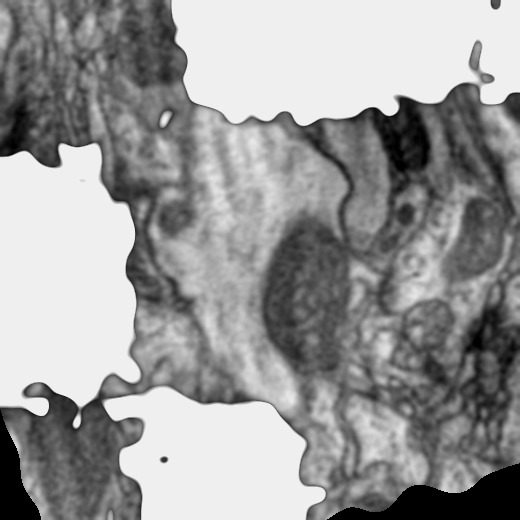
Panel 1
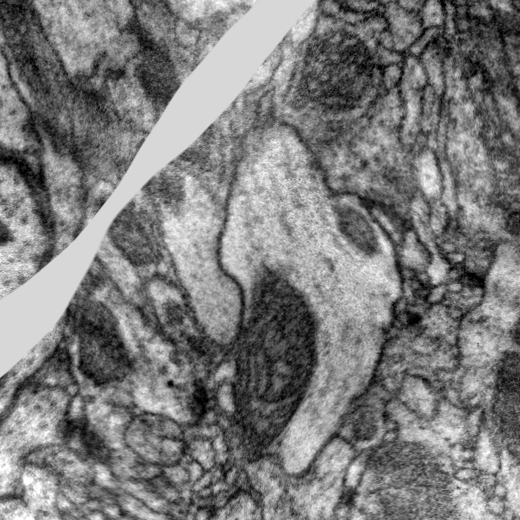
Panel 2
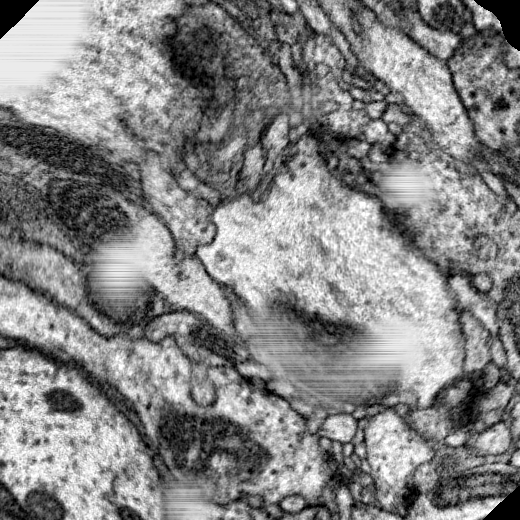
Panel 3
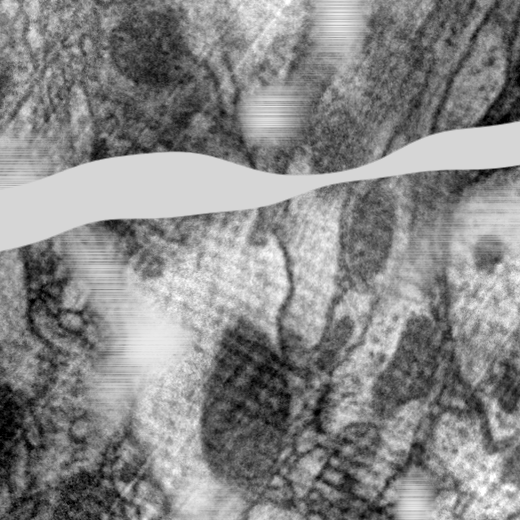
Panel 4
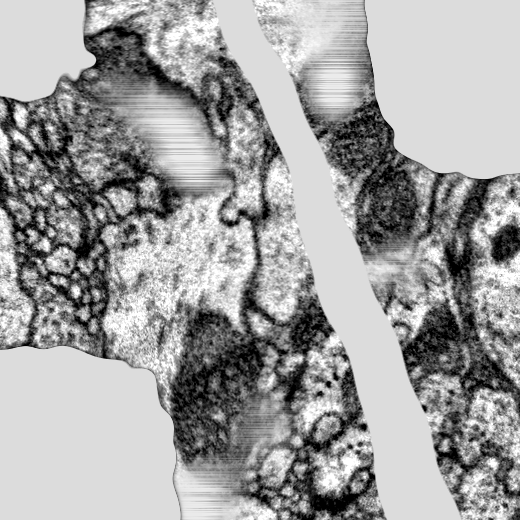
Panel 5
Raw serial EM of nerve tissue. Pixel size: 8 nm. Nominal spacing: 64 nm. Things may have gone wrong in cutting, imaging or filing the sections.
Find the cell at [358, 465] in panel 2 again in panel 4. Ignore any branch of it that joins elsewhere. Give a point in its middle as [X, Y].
[132, 514]

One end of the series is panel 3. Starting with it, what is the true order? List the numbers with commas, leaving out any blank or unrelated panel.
3, 5, 4, 1, 2

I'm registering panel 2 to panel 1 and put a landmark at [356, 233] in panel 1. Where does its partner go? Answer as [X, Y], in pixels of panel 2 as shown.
[229, 322]

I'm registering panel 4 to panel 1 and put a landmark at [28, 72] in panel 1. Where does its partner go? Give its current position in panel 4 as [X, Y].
[7, 36]

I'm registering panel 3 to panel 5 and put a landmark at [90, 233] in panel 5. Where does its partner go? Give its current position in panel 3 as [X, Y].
[322, 130]

